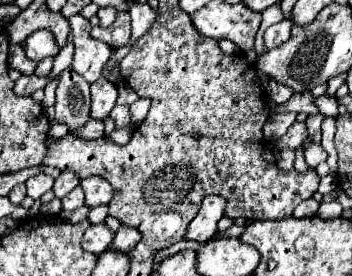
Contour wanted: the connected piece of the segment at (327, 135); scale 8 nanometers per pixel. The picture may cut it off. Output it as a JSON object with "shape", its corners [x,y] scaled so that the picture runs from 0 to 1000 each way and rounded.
{"shape":[[[926,424],[915,438],[915,533],[932,554],[932,598],[955,627],[955,533],[949,533],[949,431]]]}

